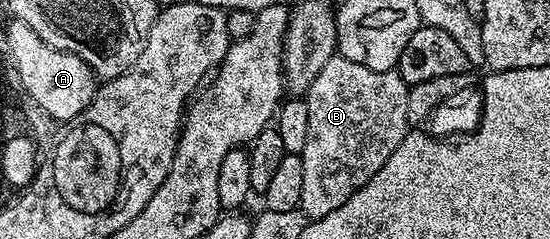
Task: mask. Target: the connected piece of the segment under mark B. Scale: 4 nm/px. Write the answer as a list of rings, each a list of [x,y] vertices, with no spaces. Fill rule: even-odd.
[[[336,53],[331,57],[331,61],[327,61],[327,65],[323,65],[323,69],[319,69],[319,77],[315,77],[315,81],[309,86],[305,99],[307,105],[307,145],[303,145],[300,154],[303,161],[303,197],[299,209],[305,214],[306,220],[312,221],[319,217],[327,217],[327,213],[335,213],[335,209],[339,209],[339,205],[343,205],[343,201],[351,198],[360,187],[367,185],[367,181],[371,181],[375,177],[375,173],[379,173],[379,169],[383,169],[387,157],[391,157],[391,153],[395,153],[395,149],[399,149],[399,145],[405,140],[405,135],[411,130],[411,124],[407,117],[409,89],[410,84],[405,83],[403,77],[397,74],[396,70],[367,69],[367,65],[355,65],[355,61],[347,61],[347,57]]]

